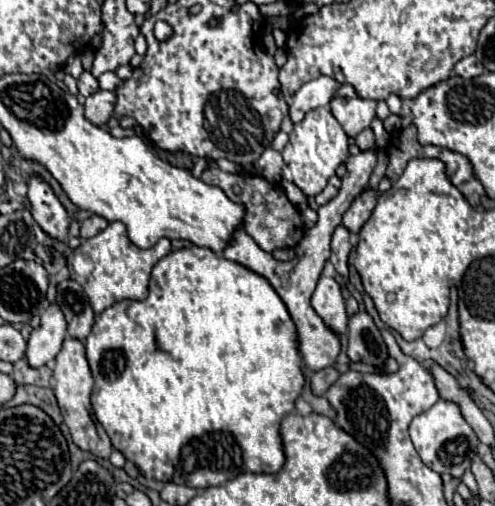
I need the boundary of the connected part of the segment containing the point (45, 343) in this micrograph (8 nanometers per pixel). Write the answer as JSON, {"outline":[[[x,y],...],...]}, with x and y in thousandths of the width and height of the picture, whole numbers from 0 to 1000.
{"outline":[[[101,599],[85,619],[81,642],[65,654],[57,670],[53,709],[65,725],[81,725],[101,717],[117,694],[125,690],[125,674],[133,666],[133,630],[113,599]]]}

